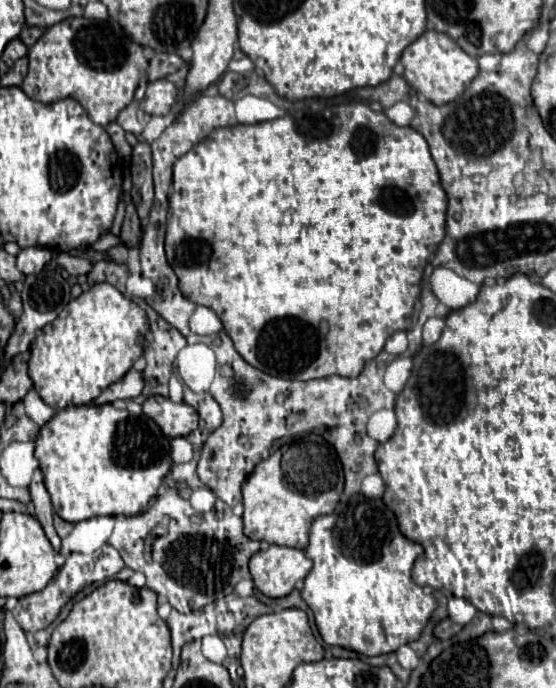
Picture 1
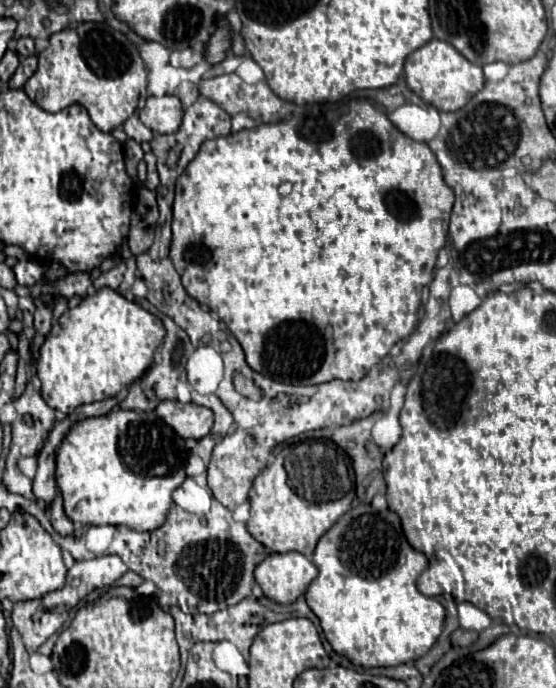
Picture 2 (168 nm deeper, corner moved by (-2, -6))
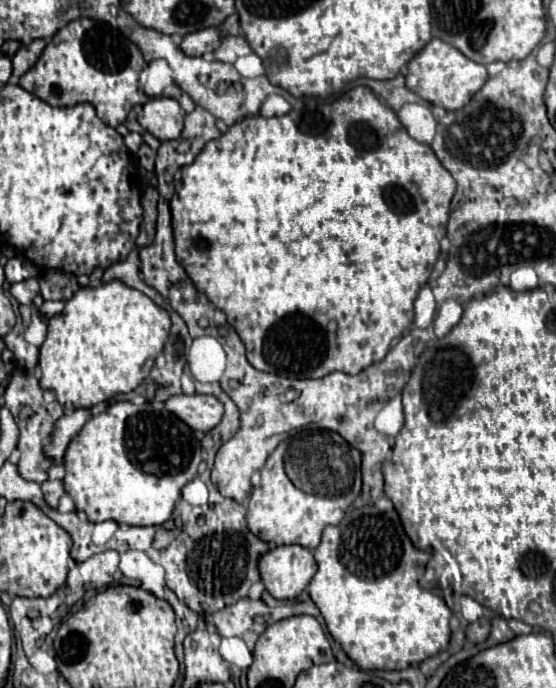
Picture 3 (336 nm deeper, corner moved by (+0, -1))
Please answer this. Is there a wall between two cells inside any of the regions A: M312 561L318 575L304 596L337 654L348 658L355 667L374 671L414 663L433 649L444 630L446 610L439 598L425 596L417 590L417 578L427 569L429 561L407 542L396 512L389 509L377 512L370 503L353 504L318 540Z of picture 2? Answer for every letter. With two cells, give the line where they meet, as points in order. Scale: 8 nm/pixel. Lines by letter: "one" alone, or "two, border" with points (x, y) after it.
A: one

